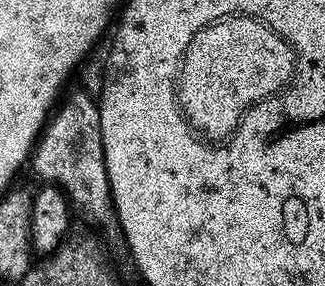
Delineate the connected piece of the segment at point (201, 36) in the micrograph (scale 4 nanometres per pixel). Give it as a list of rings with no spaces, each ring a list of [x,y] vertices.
[[[230,16],[195,32],[177,73],[177,102],[200,137],[224,140],[250,106],[290,85],[296,69],[297,55],[280,34],[259,18]]]

